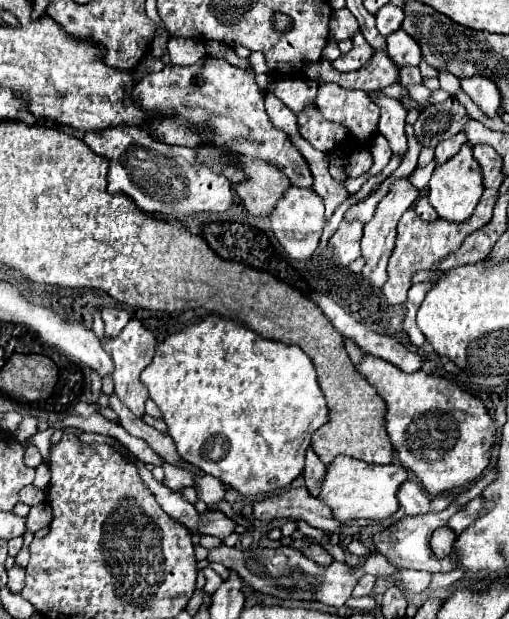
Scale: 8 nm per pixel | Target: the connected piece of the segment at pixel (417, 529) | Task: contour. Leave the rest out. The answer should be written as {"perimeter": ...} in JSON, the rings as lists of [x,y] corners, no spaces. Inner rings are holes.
{"perimeter":[[[451,505],[441,513],[427,513],[427,515],[415,515],[415,517],[403,517],[401,521],[397,521],[397,531],[395,525],[387,527],[385,531],[375,535],[375,547],[381,555],[385,555],[393,565],[397,565],[399,569],[423,569],[429,573],[447,573],[453,571],[457,565],[455,553],[445,557],[445,559],[437,559],[429,547],[429,539],[431,533],[439,527],[445,527],[449,517],[453,517],[457,511],[461,509],[461,505]]]}

